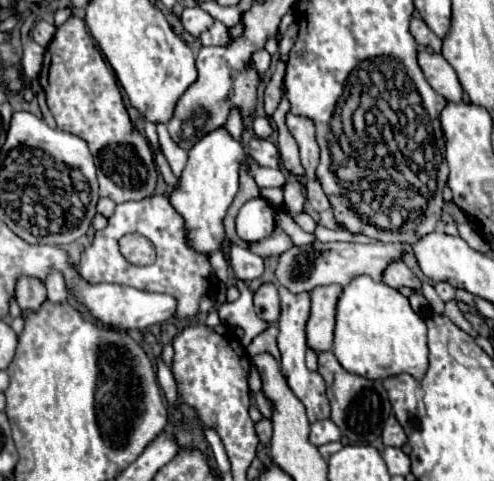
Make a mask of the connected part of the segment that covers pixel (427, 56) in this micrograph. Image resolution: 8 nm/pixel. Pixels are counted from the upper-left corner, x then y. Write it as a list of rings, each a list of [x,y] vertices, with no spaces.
[[[420,52],[418,54],[418,64],[428,80],[428,84],[444,96],[448,102],[462,102],[462,86],[458,82],[458,76],[454,68],[440,56],[440,54],[430,54],[430,52]]]

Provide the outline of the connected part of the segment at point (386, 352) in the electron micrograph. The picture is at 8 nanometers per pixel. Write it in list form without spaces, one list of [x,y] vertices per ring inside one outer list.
[[[356,276],[340,294],[336,306],[336,328],[334,328],[334,348],[338,362],[354,374],[366,376],[370,380],[386,378],[392,374],[408,372],[414,378],[420,378],[428,368],[428,346],[426,346],[426,324],[412,310],[406,296],[402,296],[396,288],[376,282],[370,276]]]

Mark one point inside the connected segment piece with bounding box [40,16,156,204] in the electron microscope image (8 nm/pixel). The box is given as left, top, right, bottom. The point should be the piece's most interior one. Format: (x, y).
(82, 94)

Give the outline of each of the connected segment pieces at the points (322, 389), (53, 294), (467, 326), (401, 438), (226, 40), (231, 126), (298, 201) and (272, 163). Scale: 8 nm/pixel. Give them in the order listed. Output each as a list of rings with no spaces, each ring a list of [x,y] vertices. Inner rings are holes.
[[[280,288],[280,300],[282,300],[282,312],[278,320],[278,348],[282,354],[282,374],[292,388],[292,392],[300,398],[300,402],[306,406],[306,414],[310,422],[330,418],[330,404],[326,398],[326,386],[324,380],[318,372],[310,372],[304,364],[304,354],[306,354],[306,320],[310,316],[310,294],[290,294],[286,288]]]
[[[50,272],[50,276],[46,278],[46,288],[48,288],[48,300],[54,304],[66,302],[68,292],[64,286],[64,278],[60,272]]]
[[[450,300],[448,304],[446,304],[446,310],[444,310],[444,314],[456,324],[456,326],[460,326],[464,332],[468,332],[472,338],[478,338],[478,332],[472,328],[472,324],[462,316],[462,312],[458,310],[458,306],[456,306],[456,300]]]
[[[390,416],[384,424],[382,442],[384,442],[384,446],[394,446],[394,448],[400,448],[406,442],[406,434],[394,416]]]
[[[214,20],[214,24],[210,26],[210,30],[206,30],[206,32],[200,34],[200,40],[202,40],[204,46],[226,46],[226,44],[230,44],[232,38],[230,38],[228,26],[222,24],[222,22],[218,22],[218,20]]]
[[[233,108],[229,114],[229,117],[226,122],[226,128],[236,140],[240,140],[243,144],[242,140],[242,132],[243,132],[243,120],[241,114],[237,108]]]
[[[294,180],[294,182],[288,182],[284,186],[284,204],[286,204],[286,210],[290,216],[296,216],[302,212],[302,206],[304,206],[304,184],[300,180]]]
[[[254,138],[250,142],[250,154],[254,154],[254,160],[260,166],[268,166],[268,168],[280,168],[280,154],[276,144],[272,144],[270,140],[262,140],[262,138]]]

